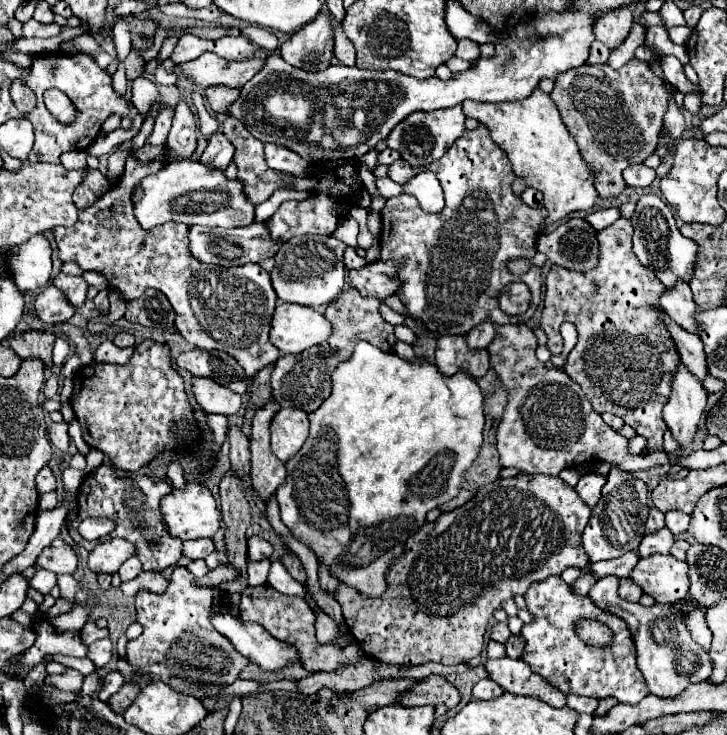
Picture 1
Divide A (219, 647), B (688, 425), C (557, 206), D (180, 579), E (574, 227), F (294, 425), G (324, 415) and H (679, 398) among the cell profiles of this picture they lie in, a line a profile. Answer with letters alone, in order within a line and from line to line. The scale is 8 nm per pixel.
A D
B H
C
E
F
G

